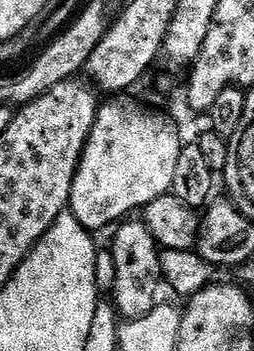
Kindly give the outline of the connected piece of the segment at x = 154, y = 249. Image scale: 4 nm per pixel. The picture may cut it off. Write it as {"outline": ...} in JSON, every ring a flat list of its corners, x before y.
{"outline":[[136,218,119,223,114,236,112,251,115,258,116,280,112,291,112,300,127,321,135,320,153,311,159,303,158,283,163,283,162,253,160,246,154,240,148,226]]}

